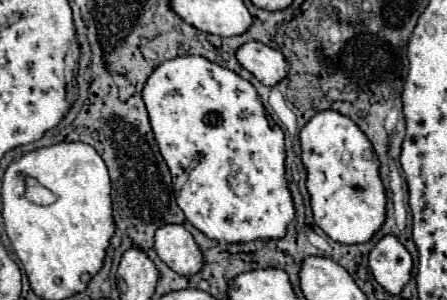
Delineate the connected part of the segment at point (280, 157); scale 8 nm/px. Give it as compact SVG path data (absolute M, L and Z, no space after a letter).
M195 56L173 58L173 60L167 60L167 62L161 62L151 72L151 76L149 76L149 80L145 82L145 88L143 88L143 102L145 102L147 112L149 112L149 122L151 122L155 140L157 140L157 144L161 148L161 156L165 158L165 162L167 162L167 166L171 170L177 204L183 210L185 218L195 228L199 228L203 234L207 234L213 240L225 240L225 242L251 242L251 240L257 240L257 238L269 240L269 238L283 238L285 236L285 228L295 216L295 208L293 208L291 194L287 190L285 168L283 168L283 162L285 162L285 138L283 138L283 130L279 126L275 128L275 132L271 130L269 116L267 116L267 112L265 112L255 88L251 86L251 82L243 80L235 72L231 72L231 70L227 70L223 66L217 66L215 62L209 62L205 58L195 58Z

